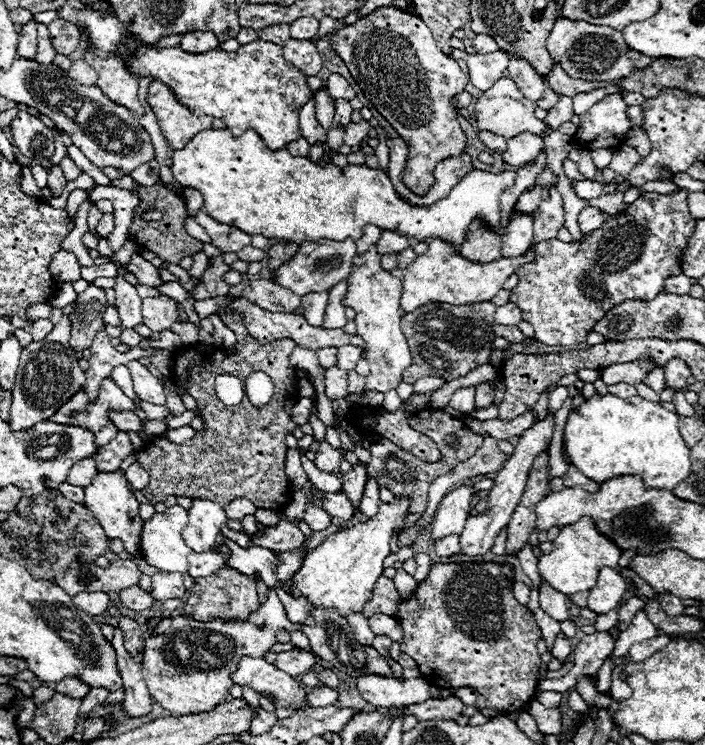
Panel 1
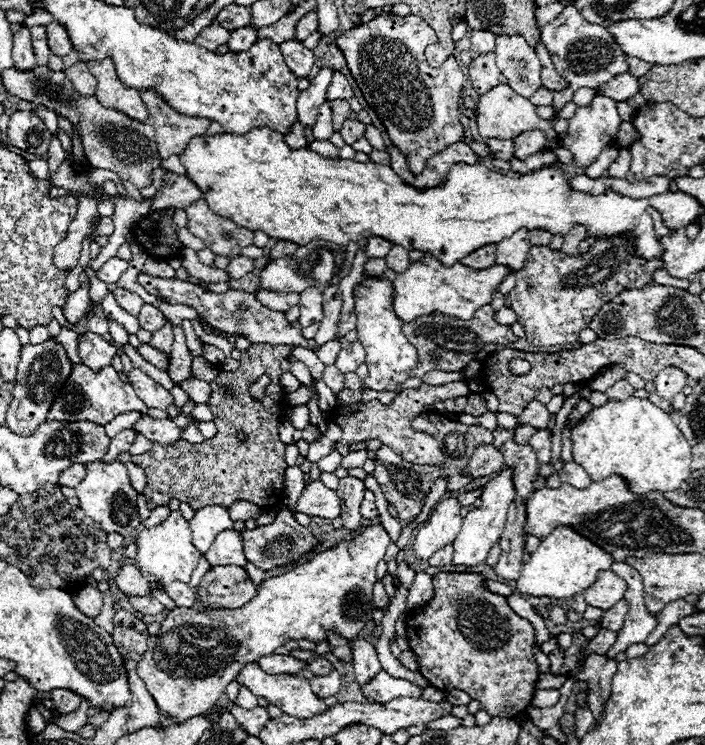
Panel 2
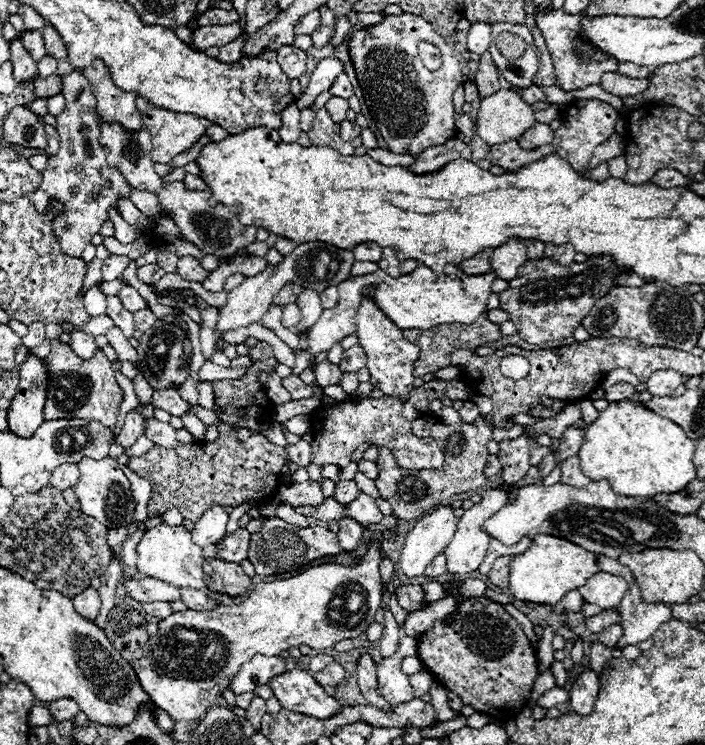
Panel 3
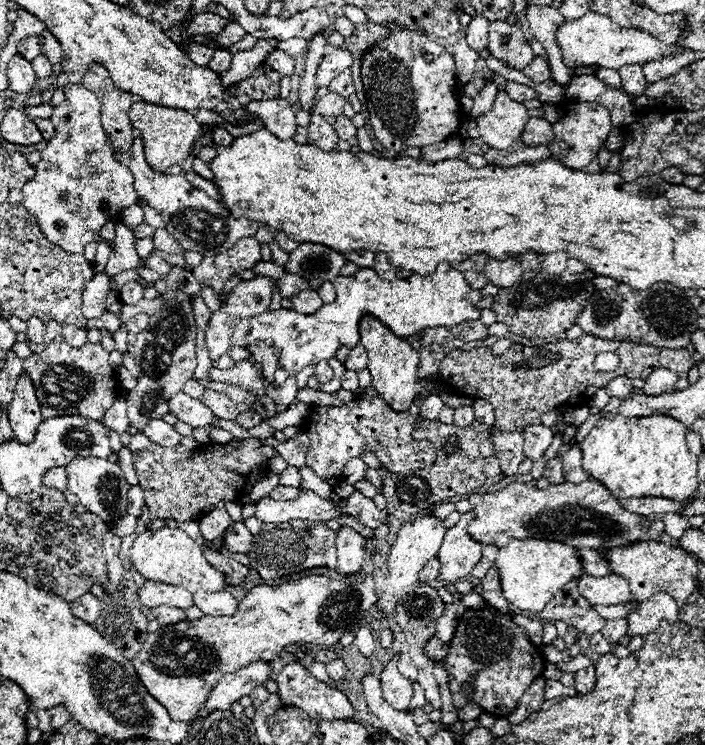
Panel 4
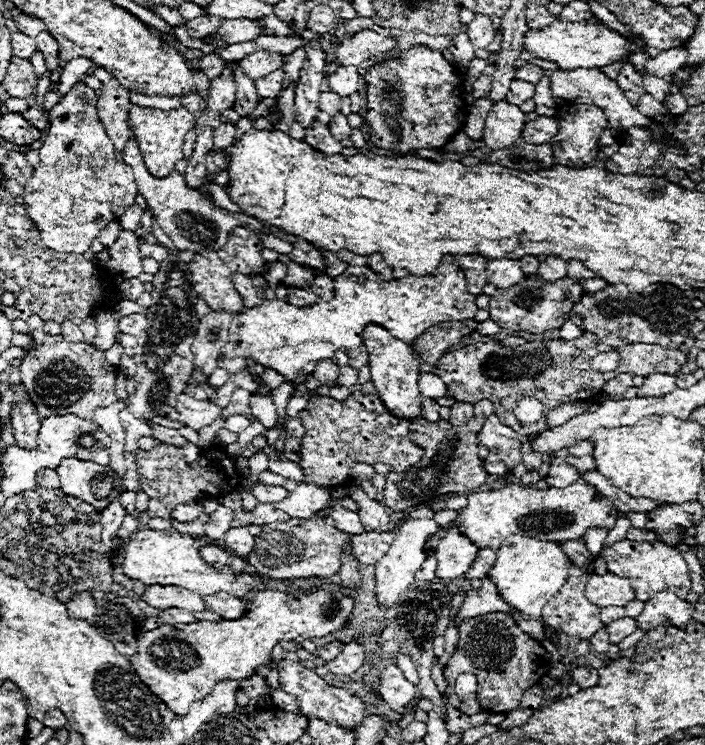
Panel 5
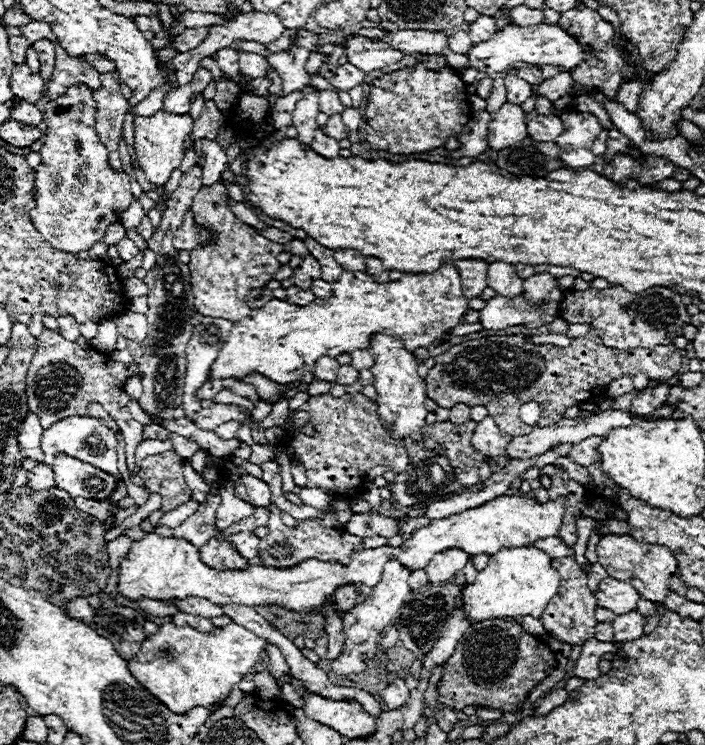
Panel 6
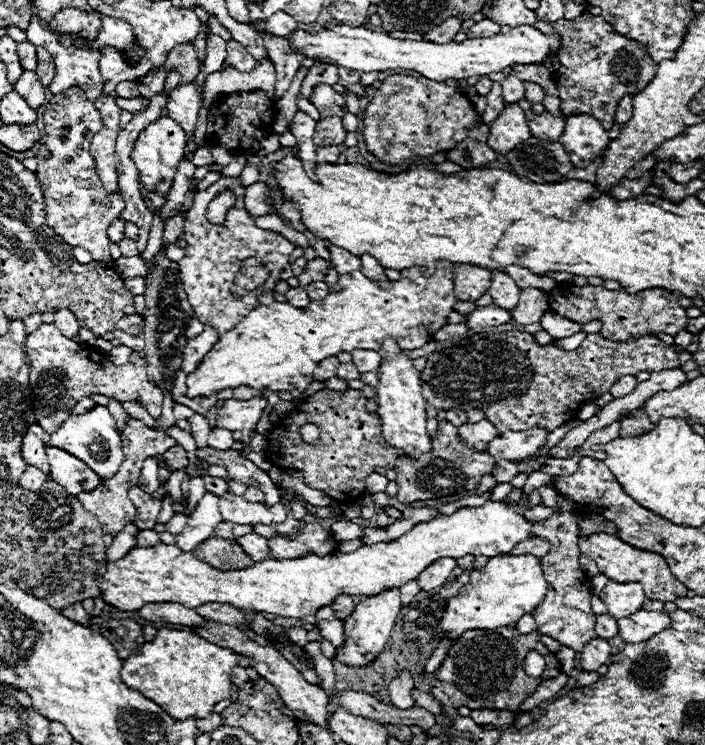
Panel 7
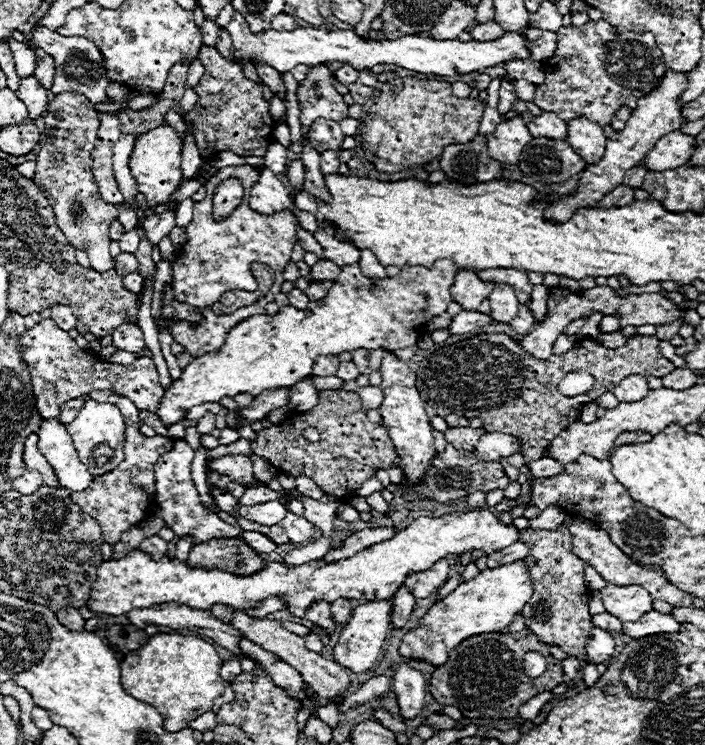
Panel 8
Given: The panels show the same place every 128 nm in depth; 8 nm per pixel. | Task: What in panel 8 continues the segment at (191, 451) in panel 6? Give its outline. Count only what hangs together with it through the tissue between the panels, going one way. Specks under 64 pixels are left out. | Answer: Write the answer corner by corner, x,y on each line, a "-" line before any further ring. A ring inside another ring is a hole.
226,454
214,462
210,462
210,468
226,474
230,480
238,482
238,484
248,484
248,482
256,482
254,472
252,472
252,462
248,456
232,456

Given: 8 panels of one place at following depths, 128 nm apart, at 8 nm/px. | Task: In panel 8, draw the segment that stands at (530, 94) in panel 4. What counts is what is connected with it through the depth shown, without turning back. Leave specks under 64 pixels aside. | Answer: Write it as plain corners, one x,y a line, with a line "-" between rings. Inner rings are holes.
502,82
500,88
500,98
498,98
498,112
500,114
508,114
512,112
512,102
516,100
516,94
512,92
512,86
508,82

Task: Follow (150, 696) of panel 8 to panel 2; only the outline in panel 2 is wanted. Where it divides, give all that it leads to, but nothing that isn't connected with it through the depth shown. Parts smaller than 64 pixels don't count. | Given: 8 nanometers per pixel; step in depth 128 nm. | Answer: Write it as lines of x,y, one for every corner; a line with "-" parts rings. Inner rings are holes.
380,524
364,528
354,540
340,542
338,546
316,554
310,562
294,568
288,574
264,580
254,598
238,610
198,610
198,608
174,608
160,624
160,632
148,638
146,652
138,662
138,674
146,684
146,690
156,700
158,708
178,718
180,722
206,714
222,698
226,686
236,680
240,670
248,662
256,662
260,656
272,654
288,640
310,640
320,644
326,640
326,632
332,630
348,640
354,640
372,622
374,598
372,588
376,584
376,564
384,558
390,538

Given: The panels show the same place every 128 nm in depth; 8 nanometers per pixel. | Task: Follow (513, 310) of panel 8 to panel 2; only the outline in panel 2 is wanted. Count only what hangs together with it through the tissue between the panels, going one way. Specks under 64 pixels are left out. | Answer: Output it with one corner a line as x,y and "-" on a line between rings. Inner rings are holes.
518,230
510,238
504,238
496,246
496,264
508,266
512,272
520,270
526,260
526,252
530,250
528,244
528,230

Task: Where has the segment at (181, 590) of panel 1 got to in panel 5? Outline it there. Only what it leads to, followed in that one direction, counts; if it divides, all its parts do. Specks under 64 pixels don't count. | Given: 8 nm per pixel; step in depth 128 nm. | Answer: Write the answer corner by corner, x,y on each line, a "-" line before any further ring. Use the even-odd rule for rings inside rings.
214,594
212,598
204,598
206,606
210,610
214,610
216,614
220,614
224,620
236,620
240,618
246,608
248,608
248,600
240,600
240,598
232,598
230,594

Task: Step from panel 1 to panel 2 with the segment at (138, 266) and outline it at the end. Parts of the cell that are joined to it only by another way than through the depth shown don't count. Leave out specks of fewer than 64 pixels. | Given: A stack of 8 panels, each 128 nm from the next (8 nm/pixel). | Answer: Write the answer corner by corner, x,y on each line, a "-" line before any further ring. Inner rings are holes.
146,274
138,276
138,284
152,296
162,298
164,302
180,302
180,304
188,304
192,306
202,320
206,320
208,324
212,324
214,328
222,330
222,332
230,332
230,334
242,334
246,336
252,344
256,342
268,342
268,344
298,344
302,348
310,348
314,344
304,340
300,334
300,326
298,322
294,326
290,326
284,318
282,312
274,312
268,310
266,306
262,306
252,294
242,292
242,290
228,290
224,294
214,294
214,292
204,292
202,288
194,286
192,282
184,282
184,280
176,280
176,278
152,278

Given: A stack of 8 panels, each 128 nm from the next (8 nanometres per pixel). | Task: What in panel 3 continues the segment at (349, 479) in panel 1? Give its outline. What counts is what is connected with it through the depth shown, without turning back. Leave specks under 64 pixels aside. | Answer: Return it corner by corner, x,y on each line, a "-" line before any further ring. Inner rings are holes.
338,480
338,482
336,482
334,498
336,498
338,502
348,504
348,502
352,502
352,498
356,498
356,494
360,494
360,490
358,490
358,486
356,486
354,480
-
342,518
340,520
340,530
338,530
338,542
342,552
354,552
360,546
364,528
352,520
352,518

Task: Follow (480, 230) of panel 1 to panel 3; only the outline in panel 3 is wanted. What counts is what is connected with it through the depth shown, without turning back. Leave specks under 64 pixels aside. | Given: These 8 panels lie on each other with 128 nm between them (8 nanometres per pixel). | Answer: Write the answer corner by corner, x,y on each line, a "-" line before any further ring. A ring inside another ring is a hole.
486,248
482,252
478,252
476,256
464,260
458,264
458,268
464,272
464,274
470,274
470,276
478,276
478,274
488,274
490,272
490,262
488,258
492,256
492,248

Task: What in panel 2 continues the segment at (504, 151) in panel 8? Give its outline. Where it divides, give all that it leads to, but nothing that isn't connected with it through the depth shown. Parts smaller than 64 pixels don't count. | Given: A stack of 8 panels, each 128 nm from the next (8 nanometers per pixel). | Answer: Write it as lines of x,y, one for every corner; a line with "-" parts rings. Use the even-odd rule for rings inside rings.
498,84
494,90
490,90
488,94
480,96
478,100
478,108
476,108
478,116
478,132
482,138
498,138
498,140
512,140
516,136
522,134
524,130
548,130
548,148
556,148
560,146
556,142
556,132
554,132
554,124
550,120
542,120
536,114
536,106
528,100
522,98
520,94
516,94
508,84

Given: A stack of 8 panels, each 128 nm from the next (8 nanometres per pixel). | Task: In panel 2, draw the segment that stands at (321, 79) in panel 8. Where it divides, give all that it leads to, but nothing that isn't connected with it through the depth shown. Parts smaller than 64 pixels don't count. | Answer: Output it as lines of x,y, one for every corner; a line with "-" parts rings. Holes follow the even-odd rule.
332,100
330,108
332,108
332,116
334,116
334,128
340,130
344,120
348,120
348,116
352,112
348,106
348,100

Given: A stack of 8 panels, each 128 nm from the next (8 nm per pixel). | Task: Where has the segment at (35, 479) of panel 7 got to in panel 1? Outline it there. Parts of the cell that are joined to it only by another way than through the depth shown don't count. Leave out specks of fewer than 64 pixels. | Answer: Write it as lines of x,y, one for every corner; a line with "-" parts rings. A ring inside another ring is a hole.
84,458
80,462
76,462
76,466
72,466
72,470
68,472
66,482
72,486
88,486
88,482
92,482
92,478
96,476
96,460
94,458

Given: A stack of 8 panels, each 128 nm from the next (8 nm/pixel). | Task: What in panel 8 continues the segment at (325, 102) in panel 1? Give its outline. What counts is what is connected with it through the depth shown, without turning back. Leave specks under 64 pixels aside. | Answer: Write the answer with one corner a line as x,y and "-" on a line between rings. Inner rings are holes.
336,150
322,152
322,156
320,156
320,168
322,168
324,176
326,174
336,174
338,166
340,166
340,160
338,160
338,152

